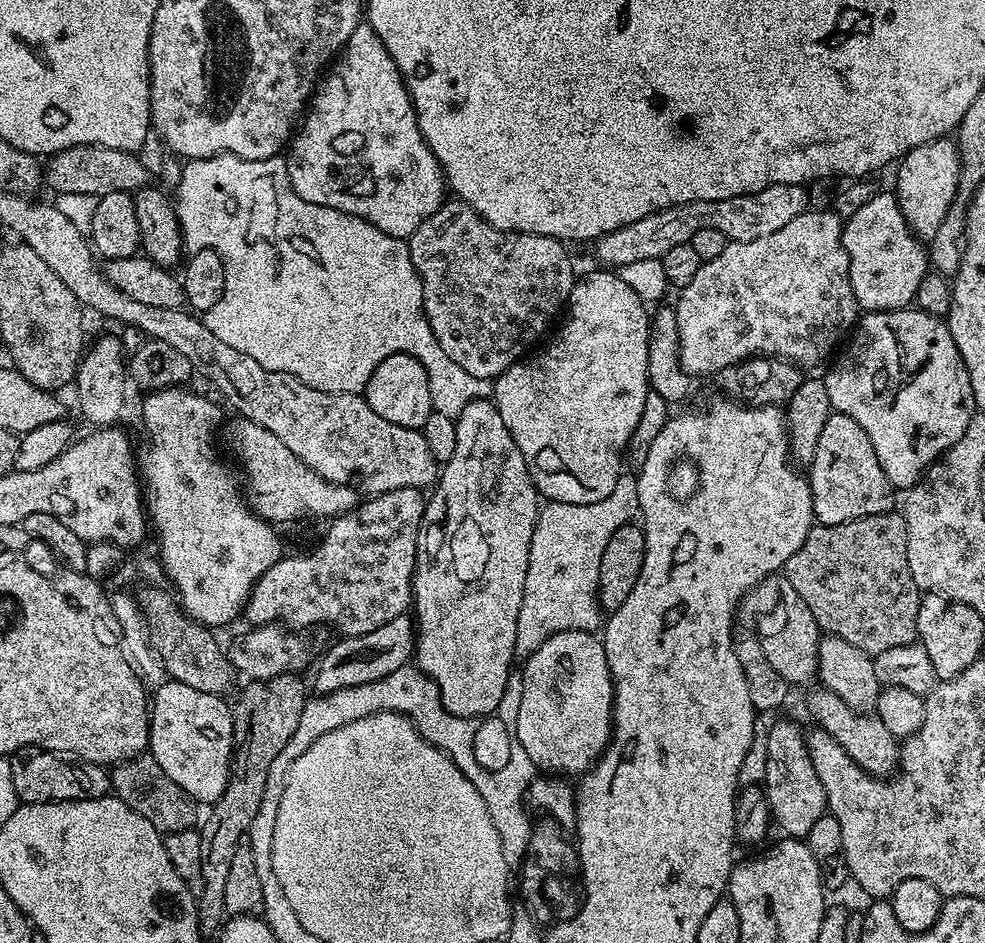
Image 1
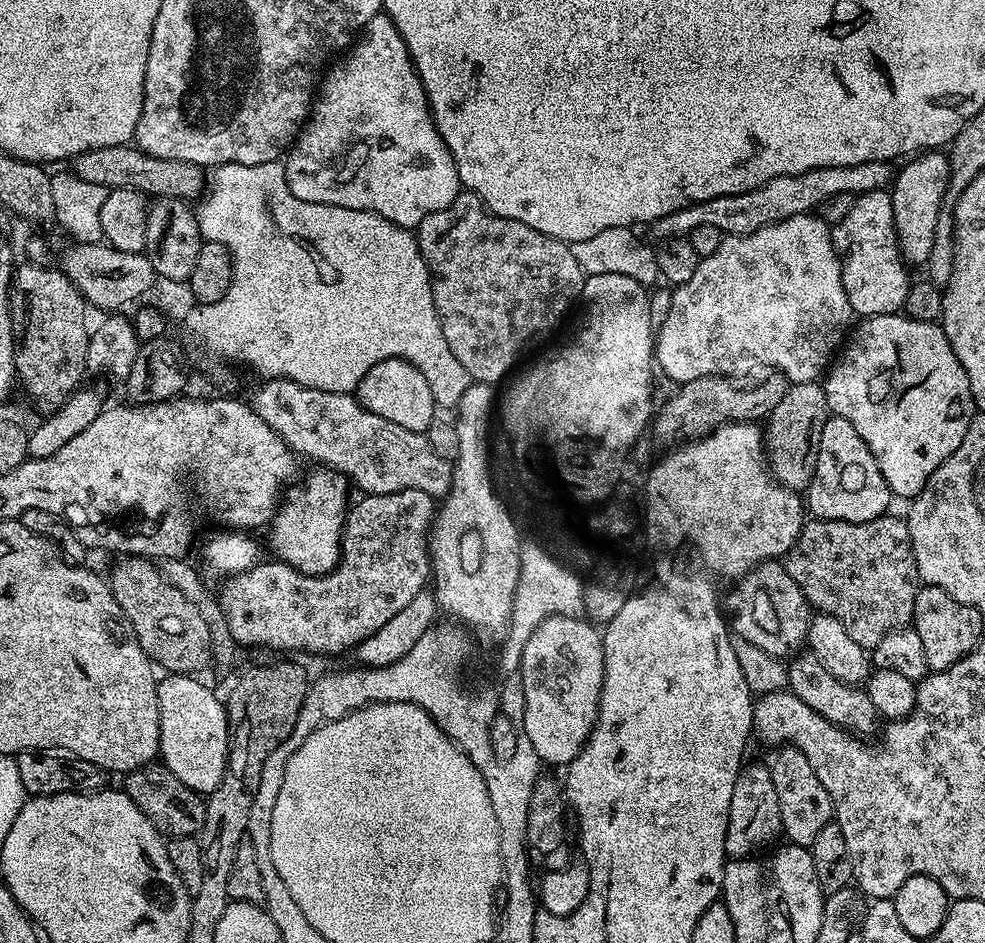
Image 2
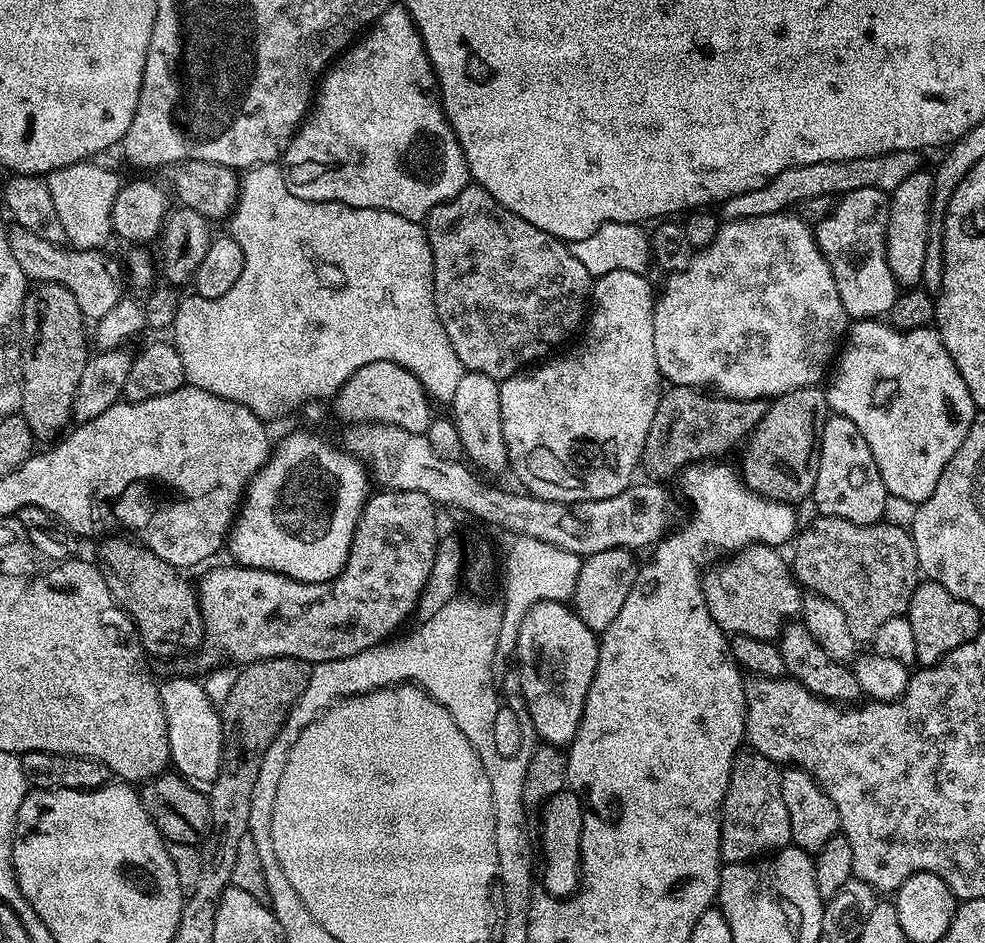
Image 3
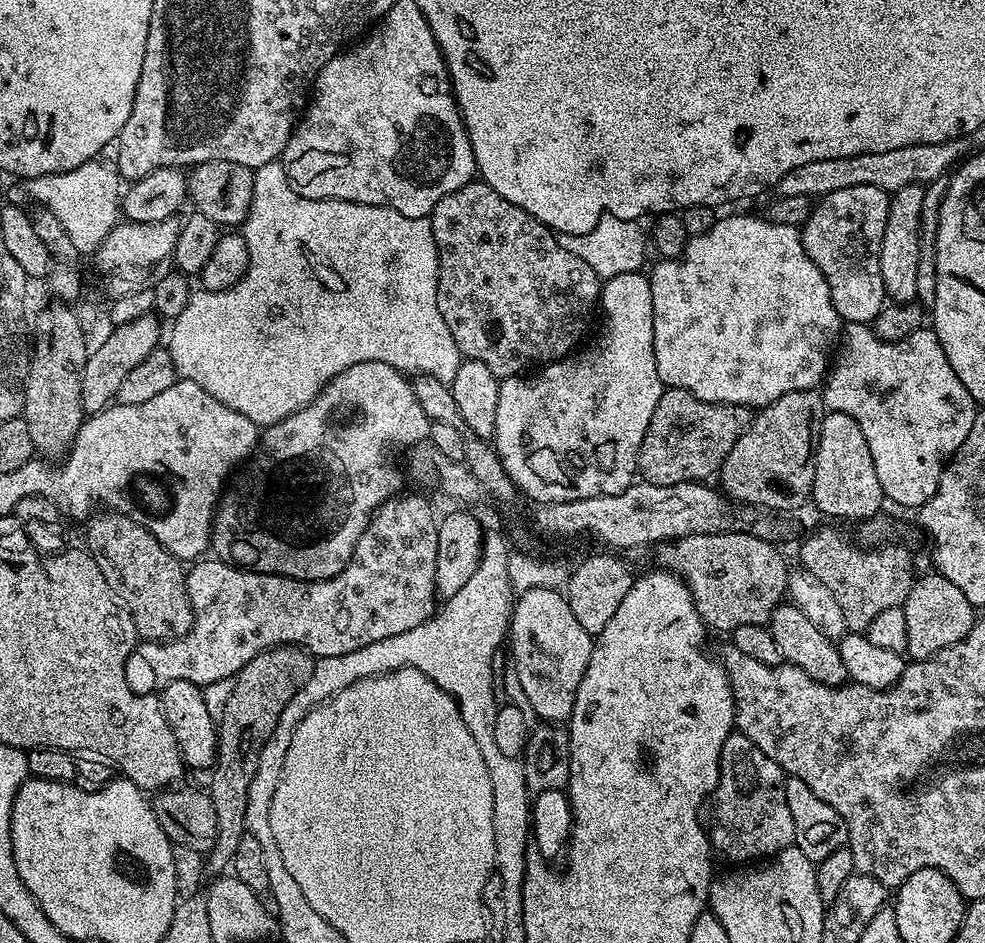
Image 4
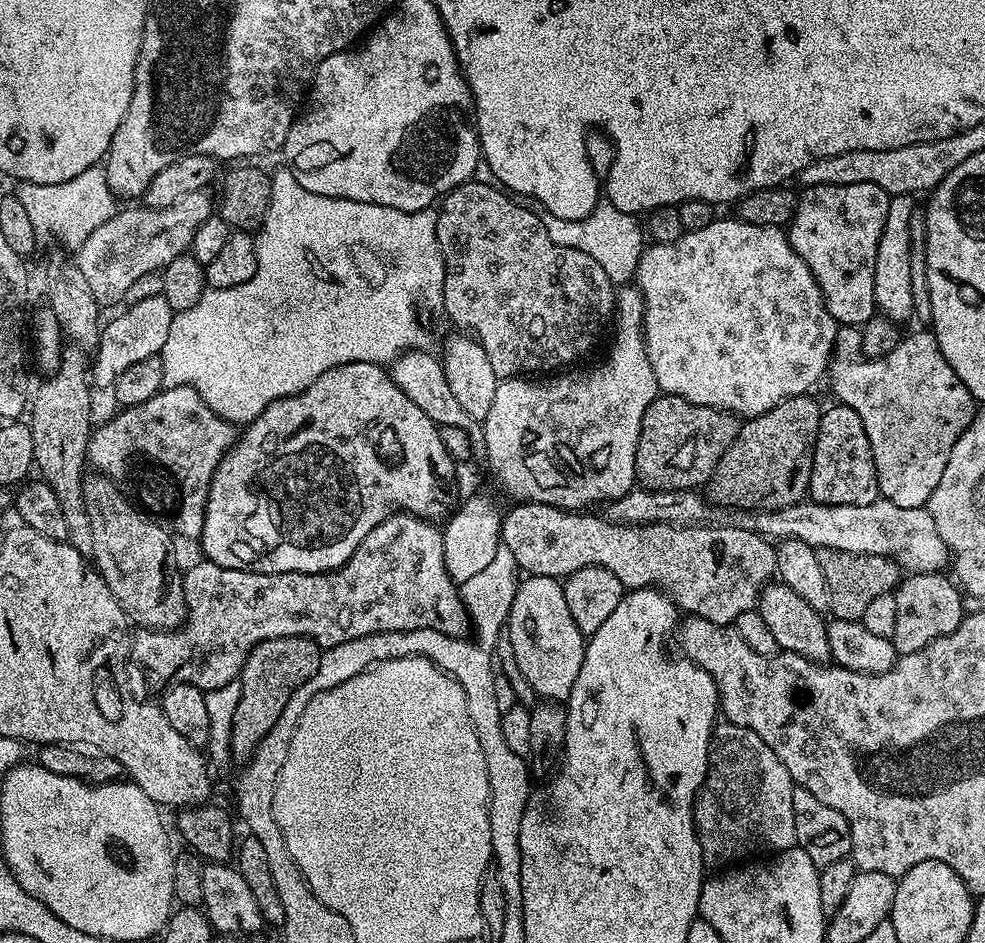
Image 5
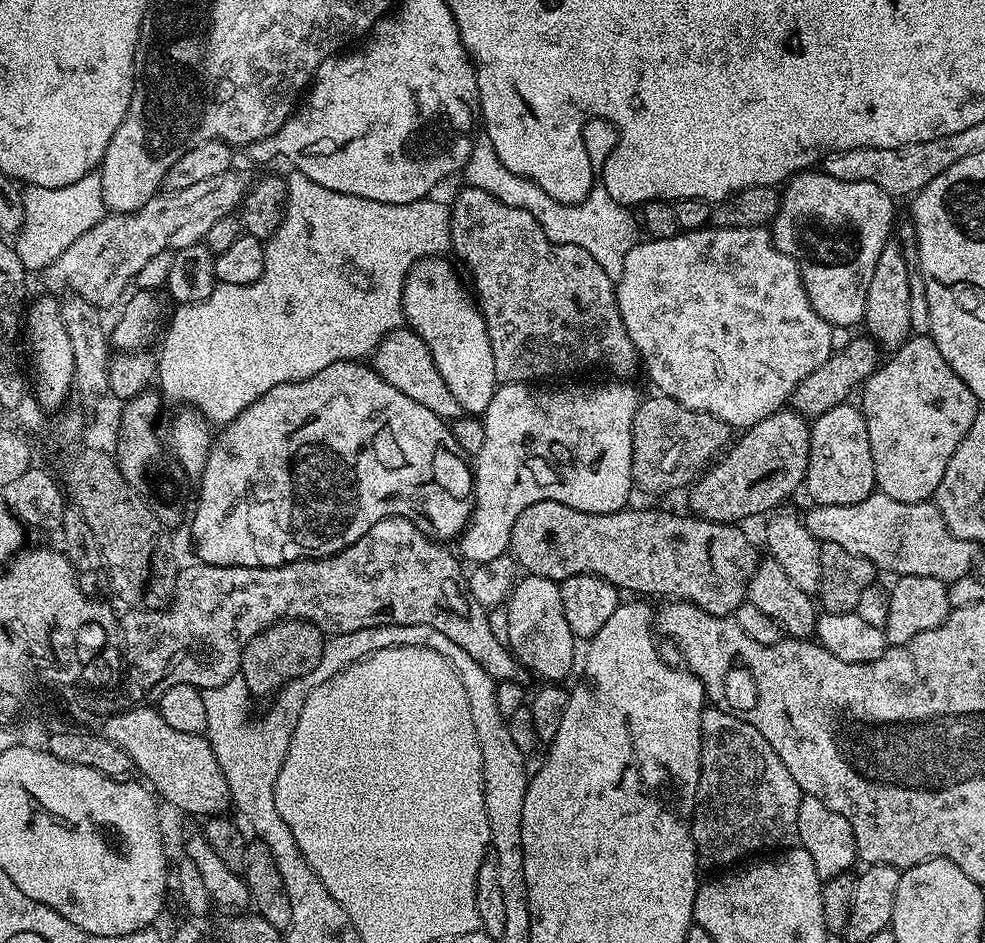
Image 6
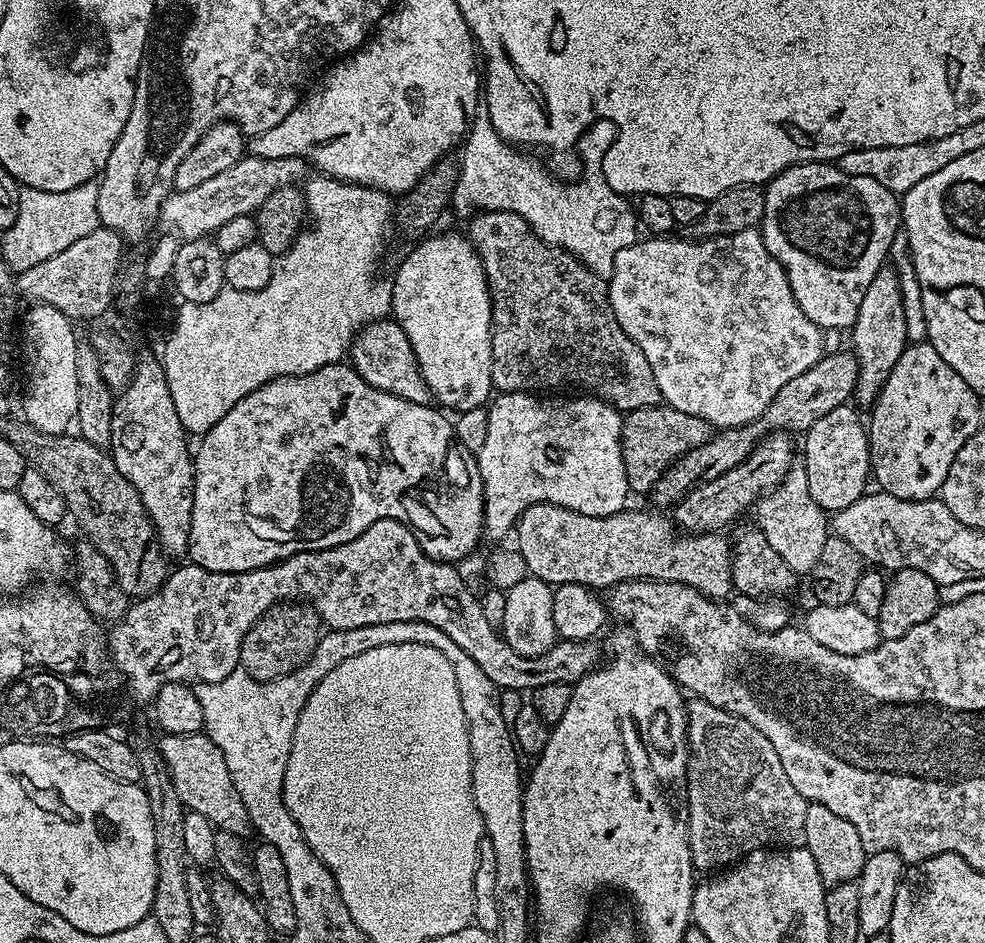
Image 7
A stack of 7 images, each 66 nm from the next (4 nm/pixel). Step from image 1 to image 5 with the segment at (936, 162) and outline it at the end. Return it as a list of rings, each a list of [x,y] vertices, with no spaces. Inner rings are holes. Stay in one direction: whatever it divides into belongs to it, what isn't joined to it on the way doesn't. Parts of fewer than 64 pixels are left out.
[[[893,196],[889,199],[886,226],[882,226],[882,238],[878,238],[878,254],[874,254],[874,302],[877,313],[897,322],[911,321],[914,316],[914,286],[910,282],[910,234],[914,231],[912,219],[918,216],[914,201],[912,196]]]

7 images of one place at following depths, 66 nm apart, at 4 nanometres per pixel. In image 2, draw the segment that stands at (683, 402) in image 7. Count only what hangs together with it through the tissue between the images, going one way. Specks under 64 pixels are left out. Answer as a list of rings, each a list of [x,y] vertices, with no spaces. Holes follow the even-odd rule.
[[[816,214],[786,218],[782,222],[766,226],[754,234],[725,236],[722,246],[718,246],[718,250],[714,250],[714,254],[701,259],[698,270],[694,270],[694,275],[690,277],[690,282],[675,285],[673,292],[676,293],[673,294],[672,301],[668,304],[668,313],[665,314],[664,321],[661,324],[659,321],[658,331],[654,336],[654,360],[659,371],[661,368],[670,379],[676,380],[677,385],[685,384],[694,378],[702,378],[703,376],[744,378],[740,376],[750,375],[755,368],[768,368],[764,370],[782,372],[784,377],[794,384],[810,382],[811,380],[819,381],[825,369],[833,363],[838,349],[845,343],[850,332],[850,325],[854,320],[850,298],[846,298],[846,286],[842,286],[840,256],[836,253],[836,247],[832,241],[832,228]]]

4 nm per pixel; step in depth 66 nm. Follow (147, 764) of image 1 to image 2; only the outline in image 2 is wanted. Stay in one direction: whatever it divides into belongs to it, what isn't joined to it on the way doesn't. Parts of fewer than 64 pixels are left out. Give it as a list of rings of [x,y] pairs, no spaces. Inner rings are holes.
[[[162,762],[145,764],[144,767],[127,773],[123,777],[122,790],[150,818],[150,822],[165,837],[174,836],[196,836],[204,826],[206,800],[201,793],[190,790]]]

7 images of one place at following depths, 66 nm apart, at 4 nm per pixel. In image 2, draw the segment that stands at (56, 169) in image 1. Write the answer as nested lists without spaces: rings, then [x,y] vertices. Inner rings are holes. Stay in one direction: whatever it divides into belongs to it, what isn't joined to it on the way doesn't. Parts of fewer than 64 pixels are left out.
[[[131,143],[84,152],[75,157],[75,164],[74,175],[86,182],[94,182],[109,190],[113,188],[139,190],[148,198],[175,196],[178,200],[196,202],[201,199],[206,188],[206,172],[201,165],[147,156]]]

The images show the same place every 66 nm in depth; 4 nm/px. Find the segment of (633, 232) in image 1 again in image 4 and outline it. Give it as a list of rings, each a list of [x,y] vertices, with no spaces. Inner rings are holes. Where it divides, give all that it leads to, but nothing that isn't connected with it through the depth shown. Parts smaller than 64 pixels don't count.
[[[961,138],[947,140],[941,144],[902,146],[902,150],[886,150],[882,154],[859,152],[853,156],[822,158],[818,162],[806,162],[806,166],[798,166],[798,170],[790,170],[790,174],[780,179],[778,192],[782,196],[802,194],[809,198],[819,198],[834,190],[842,190],[846,186],[878,186],[878,190],[889,194],[911,184],[927,186],[934,180],[947,177],[953,168],[969,155],[968,143],[967,139]]]

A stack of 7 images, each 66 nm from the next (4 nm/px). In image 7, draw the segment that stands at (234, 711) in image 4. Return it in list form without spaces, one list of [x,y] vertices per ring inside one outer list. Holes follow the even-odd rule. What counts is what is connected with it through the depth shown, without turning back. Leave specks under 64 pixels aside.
[[[281,602],[262,614],[246,638],[242,638],[239,667],[250,674],[250,678],[261,682],[277,680],[280,676],[298,670],[314,654],[322,635],[320,615],[307,602]]]

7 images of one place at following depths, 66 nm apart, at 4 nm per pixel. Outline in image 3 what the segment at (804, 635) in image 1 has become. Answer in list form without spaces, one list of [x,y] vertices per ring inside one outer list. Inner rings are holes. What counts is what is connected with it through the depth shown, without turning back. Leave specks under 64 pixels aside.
[[[752,544],[740,552],[733,552],[731,556],[721,559],[711,565],[703,573],[702,587],[706,606],[714,618],[714,622],[732,636],[750,636],[763,640],[779,641],[786,625],[795,621],[802,612],[802,588],[797,584],[795,576],[785,553],[769,544]]]

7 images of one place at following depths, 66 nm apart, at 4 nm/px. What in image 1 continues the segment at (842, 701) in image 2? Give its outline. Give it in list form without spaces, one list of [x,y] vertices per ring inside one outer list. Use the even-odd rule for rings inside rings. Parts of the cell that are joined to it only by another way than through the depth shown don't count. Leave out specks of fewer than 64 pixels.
[[[816,686],[811,689],[812,693],[808,696],[808,712],[813,716],[815,727],[822,729],[862,770],[866,770],[872,776],[888,778],[897,771],[900,763],[900,744],[890,730],[874,714],[868,712],[856,712],[838,694],[834,694],[829,688]]]

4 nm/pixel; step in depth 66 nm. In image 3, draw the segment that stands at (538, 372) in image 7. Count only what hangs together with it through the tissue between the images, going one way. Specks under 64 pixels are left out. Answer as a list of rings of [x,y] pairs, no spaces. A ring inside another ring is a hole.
[[[470,182],[454,198],[434,206],[434,210],[430,210],[426,217],[426,231],[432,251],[436,313],[442,322],[444,336],[450,338],[450,346],[454,346],[454,354],[458,354],[462,366],[467,371],[489,376],[497,382],[506,380],[509,376],[515,376],[521,370],[527,369],[533,362],[543,361],[549,354],[555,353],[561,347],[559,344],[576,327],[578,327],[577,329],[581,327],[586,316],[586,305],[590,300],[594,277],[588,273],[586,266],[582,266],[582,262],[578,262],[578,258],[574,258],[571,247],[565,241],[557,240],[556,237],[546,234],[546,230],[538,230],[538,226],[526,222],[526,218],[518,218],[518,214],[503,208],[480,184]]]

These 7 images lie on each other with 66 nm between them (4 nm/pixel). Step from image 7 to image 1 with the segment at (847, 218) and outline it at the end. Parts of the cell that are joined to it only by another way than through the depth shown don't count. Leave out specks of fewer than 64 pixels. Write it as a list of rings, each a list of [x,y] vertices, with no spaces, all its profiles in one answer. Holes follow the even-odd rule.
[[[877,191],[866,206],[843,221],[842,242],[850,262],[850,286],[864,312],[893,312],[909,307],[918,294],[922,278],[930,271],[925,245],[906,226],[902,210],[891,191]]]

